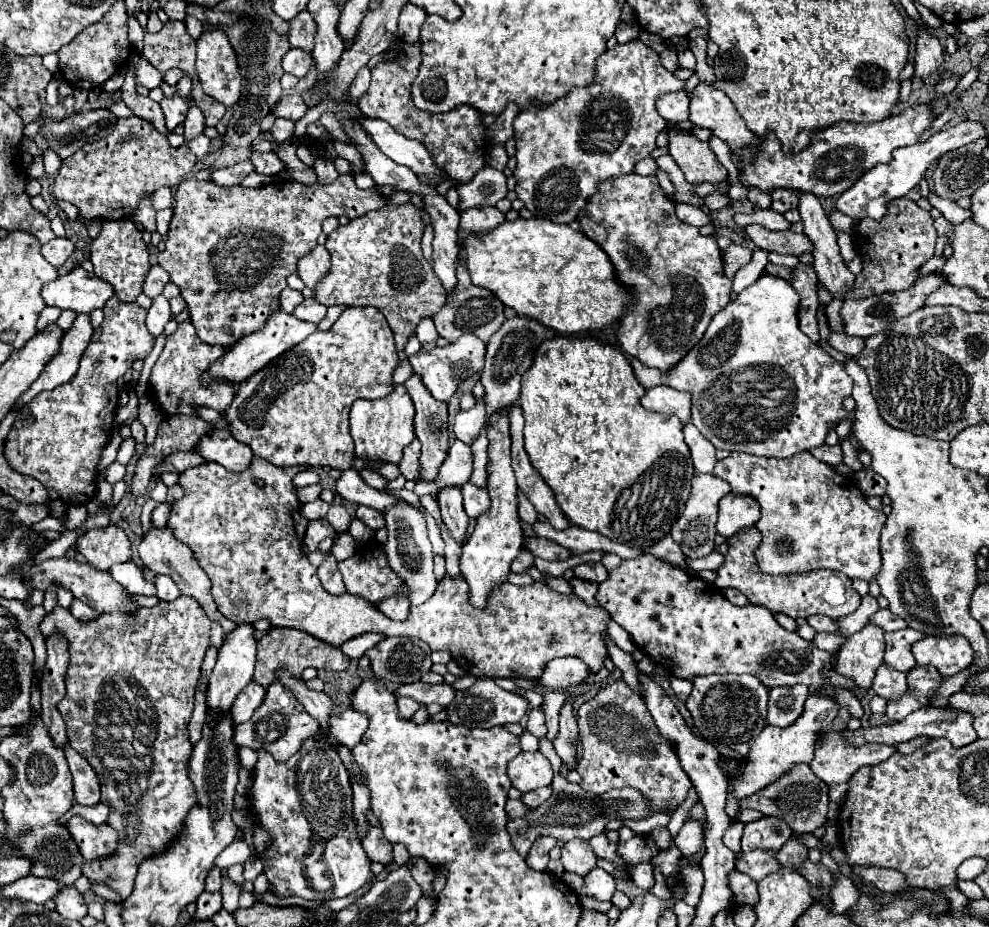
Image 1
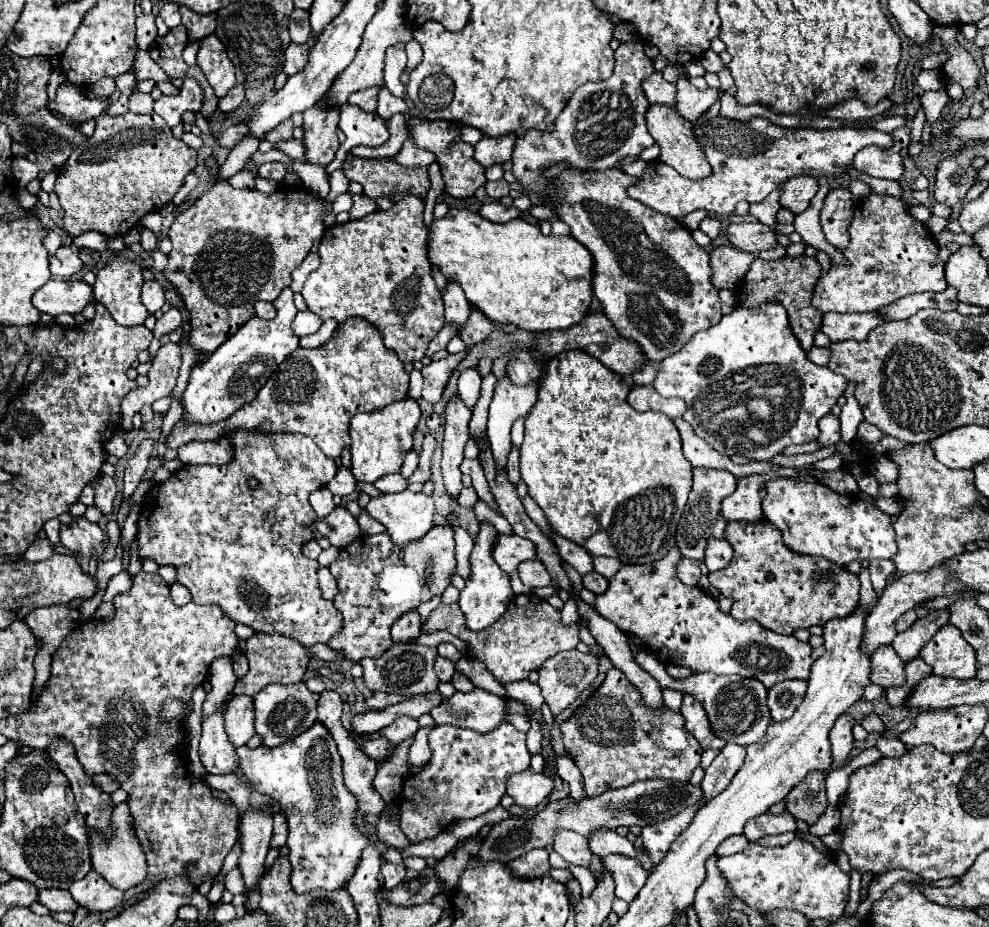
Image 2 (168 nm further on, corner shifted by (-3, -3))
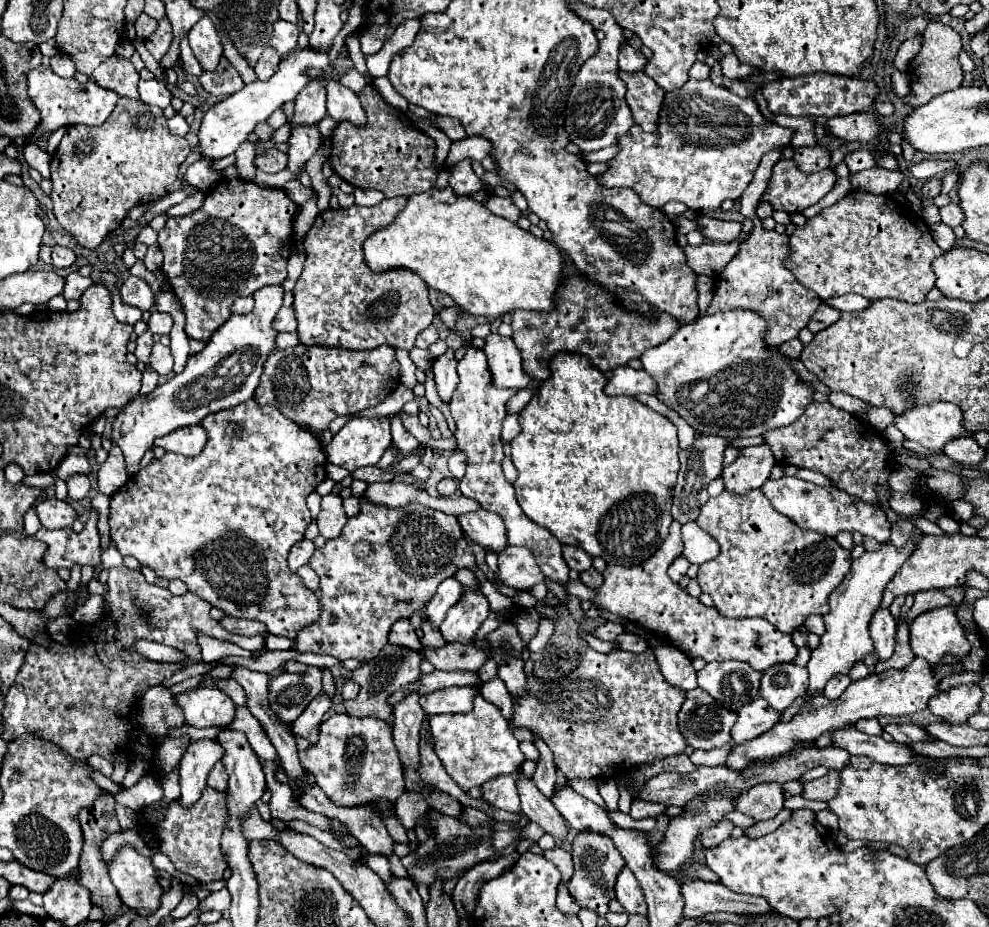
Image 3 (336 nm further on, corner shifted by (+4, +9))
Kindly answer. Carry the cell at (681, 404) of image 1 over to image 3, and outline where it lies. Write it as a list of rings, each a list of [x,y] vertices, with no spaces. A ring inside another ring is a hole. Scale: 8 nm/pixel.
[[[619,366],[609,374],[605,394],[609,396],[639,396],[639,394],[657,394],[657,382],[645,370],[633,370],[631,366]]]

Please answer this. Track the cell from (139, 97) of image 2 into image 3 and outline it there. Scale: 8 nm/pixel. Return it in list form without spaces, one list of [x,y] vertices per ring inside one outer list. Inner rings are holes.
[[[117,56],[107,58],[101,66],[97,66],[93,70],[93,78],[99,86],[109,88],[109,90],[117,92],[119,96],[139,98],[137,84],[141,78],[129,60],[123,60]]]

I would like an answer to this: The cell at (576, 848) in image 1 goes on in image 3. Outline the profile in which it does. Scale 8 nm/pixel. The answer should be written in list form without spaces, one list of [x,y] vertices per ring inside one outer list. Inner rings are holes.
[[[521,776],[519,780],[519,794],[521,794],[521,812],[531,820],[537,822],[547,834],[555,840],[565,842],[569,836],[569,826],[559,810],[553,806],[549,798],[545,798],[533,784],[531,778]]]

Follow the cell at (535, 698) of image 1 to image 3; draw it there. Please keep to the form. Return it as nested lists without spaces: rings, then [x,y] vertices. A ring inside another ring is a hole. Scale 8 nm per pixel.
[[[445,644],[439,650],[425,650],[423,656],[437,668],[437,670],[479,670],[487,654],[477,648],[475,644]]]

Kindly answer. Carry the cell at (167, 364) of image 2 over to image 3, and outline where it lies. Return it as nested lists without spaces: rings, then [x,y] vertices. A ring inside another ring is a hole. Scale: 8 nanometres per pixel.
[[[157,342],[151,350],[151,358],[149,358],[149,366],[161,374],[161,376],[167,376],[173,372],[173,356],[171,356],[171,350],[167,346],[163,346],[161,342]]]

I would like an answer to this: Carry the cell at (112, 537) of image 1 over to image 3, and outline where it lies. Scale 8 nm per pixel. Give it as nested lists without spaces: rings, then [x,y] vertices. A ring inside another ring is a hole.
[[[43,498],[37,506],[37,516],[45,528],[71,528],[77,520],[77,512],[69,502],[53,498]]]

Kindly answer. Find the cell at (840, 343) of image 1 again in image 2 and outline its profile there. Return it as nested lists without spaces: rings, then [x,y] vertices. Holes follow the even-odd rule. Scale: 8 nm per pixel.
[[[814,346],[810,352],[808,352],[808,360],[810,362],[816,362],[818,366],[826,366],[828,364],[828,348],[818,348]]]

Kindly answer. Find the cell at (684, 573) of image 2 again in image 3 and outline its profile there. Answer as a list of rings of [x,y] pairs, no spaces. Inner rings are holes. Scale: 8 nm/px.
[[[685,556],[675,558],[675,560],[673,560],[673,564],[669,566],[669,576],[671,576],[671,580],[679,582],[679,580],[681,580],[681,576],[685,576],[685,574],[687,574],[689,566],[691,566],[691,564],[689,564],[689,560],[687,560]]]

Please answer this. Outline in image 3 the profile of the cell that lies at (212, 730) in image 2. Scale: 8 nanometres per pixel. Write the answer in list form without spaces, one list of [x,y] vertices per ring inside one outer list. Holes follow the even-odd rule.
[[[195,740],[189,744],[179,762],[181,774],[181,804],[191,806],[201,796],[207,774],[217,760],[223,758],[223,746],[215,740]]]

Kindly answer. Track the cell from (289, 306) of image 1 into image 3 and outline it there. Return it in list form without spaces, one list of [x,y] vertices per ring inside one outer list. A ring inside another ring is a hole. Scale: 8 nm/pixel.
[[[245,296],[245,298],[237,298],[235,306],[233,306],[233,314],[249,314],[253,310],[253,296]]]

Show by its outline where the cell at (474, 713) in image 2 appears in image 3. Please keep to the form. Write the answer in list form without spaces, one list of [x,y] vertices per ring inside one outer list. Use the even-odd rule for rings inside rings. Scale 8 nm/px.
[[[451,686],[435,690],[433,694],[425,694],[419,698],[425,714],[467,714],[473,710],[473,698],[477,696],[477,686]]]

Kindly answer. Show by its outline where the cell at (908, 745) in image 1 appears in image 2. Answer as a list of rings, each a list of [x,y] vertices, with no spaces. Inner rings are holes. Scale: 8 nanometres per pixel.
[[[880,736],[876,740],[876,748],[884,754],[884,756],[902,756],[906,752],[906,746],[898,740],[898,738],[884,738]]]

